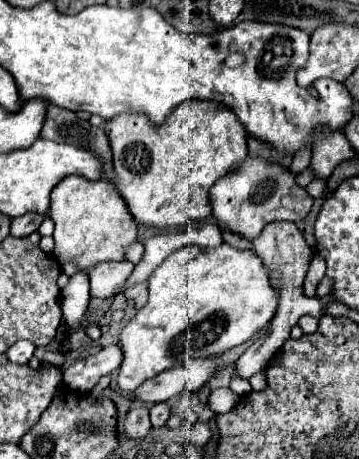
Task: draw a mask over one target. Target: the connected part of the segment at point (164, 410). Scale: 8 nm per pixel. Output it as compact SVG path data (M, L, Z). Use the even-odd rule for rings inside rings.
M167 402L155 404L155 406L151 408L151 424L153 424L153 428L165 426L165 422L169 420L169 416L171 416L171 406L169 406Z

